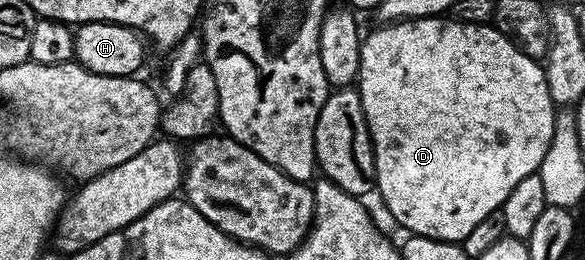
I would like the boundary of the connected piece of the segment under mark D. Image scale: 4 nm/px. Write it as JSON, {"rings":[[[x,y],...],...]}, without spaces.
{"rings":[[[438,16],[435,18],[406,18],[388,24],[378,25],[378,30],[364,35],[361,43],[361,59],[355,89],[361,93],[361,107],[367,120],[369,135],[373,141],[373,155],[375,156],[376,193],[381,193],[389,214],[402,226],[409,230],[410,235],[427,236],[431,240],[464,243],[475,224],[491,216],[491,212],[500,210],[504,206],[507,196],[519,184],[519,180],[527,180],[527,176],[538,173],[543,164],[543,156],[547,156],[547,148],[551,148],[551,140],[555,132],[557,110],[551,100],[551,92],[547,88],[545,67],[536,58],[523,53],[497,27],[483,22],[458,22],[452,16]]]}

